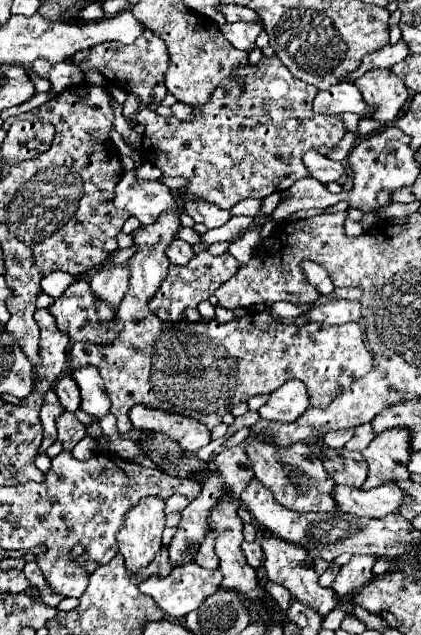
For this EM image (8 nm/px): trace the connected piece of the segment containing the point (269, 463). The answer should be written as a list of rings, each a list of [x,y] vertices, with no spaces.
[[[261,439],[261,443],[249,443],[249,461],[253,463],[255,477],[273,491],[273,497],[291,511],[335,511],[331,491],[335,487],[323,469],[321,459],[305,447],[305,443],[293,443],[293,447],[273,447],[273,439]]]

